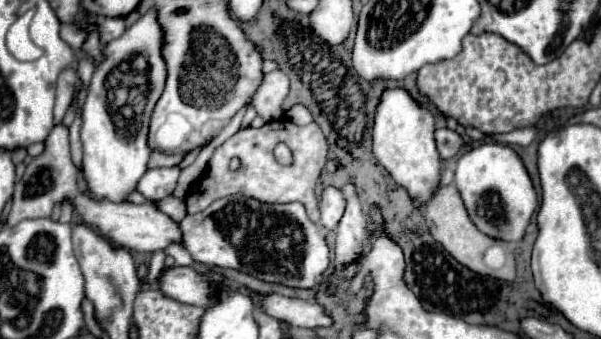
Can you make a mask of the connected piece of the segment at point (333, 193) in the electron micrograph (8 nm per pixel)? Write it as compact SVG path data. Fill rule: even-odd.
M325 188L321 198L321 224L327 230L335 230L343 218L347 200L341 190L337 188Z

